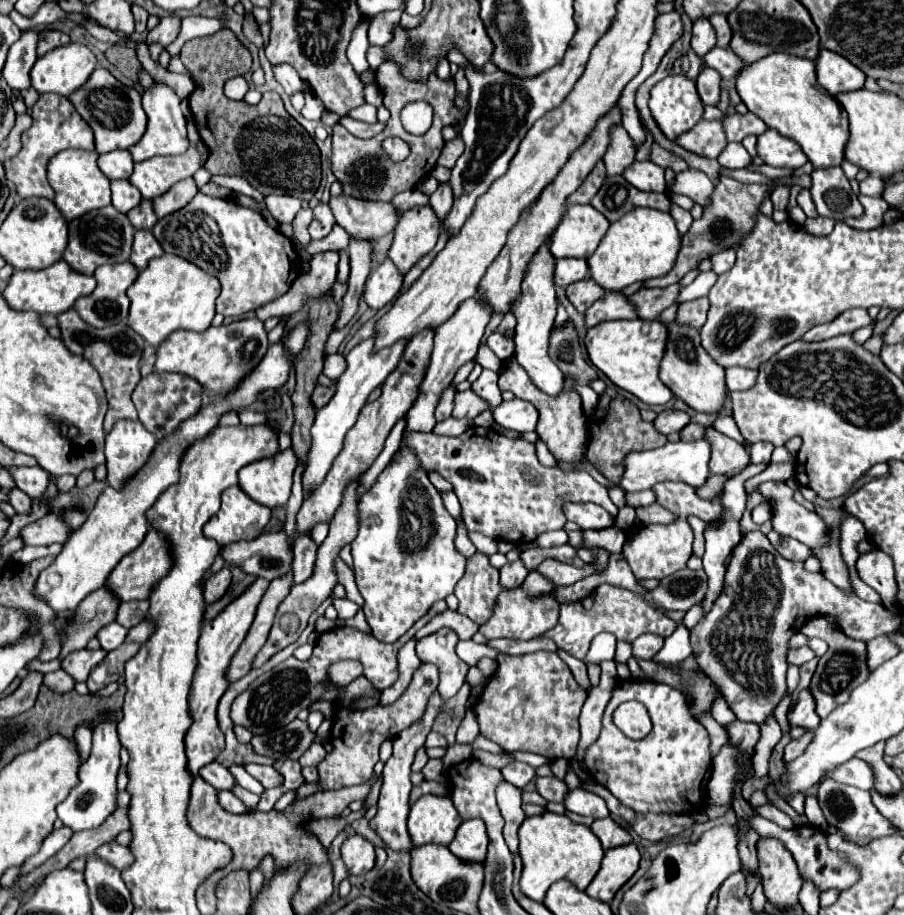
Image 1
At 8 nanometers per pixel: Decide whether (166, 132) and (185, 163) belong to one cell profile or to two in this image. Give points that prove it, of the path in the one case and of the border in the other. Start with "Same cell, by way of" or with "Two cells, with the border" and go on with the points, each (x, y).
Two cells, with the border (135, 163), (143, 162), (156, 156), (184, 154), (189, 148), (187, 121)

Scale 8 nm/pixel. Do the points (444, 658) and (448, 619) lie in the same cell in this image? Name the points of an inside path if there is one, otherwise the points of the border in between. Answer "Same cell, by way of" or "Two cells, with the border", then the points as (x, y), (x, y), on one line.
Two cells, with the border (417, 641), (430, 636), (430, 634), (435, 634), (442, 628), (449, 629)

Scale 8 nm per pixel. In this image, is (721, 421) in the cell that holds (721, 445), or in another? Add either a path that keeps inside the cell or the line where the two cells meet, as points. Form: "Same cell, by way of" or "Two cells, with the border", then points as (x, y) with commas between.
Two cells, with the border (713, 426), (718, 432), (722, 432), (722, 434), (744, 445)

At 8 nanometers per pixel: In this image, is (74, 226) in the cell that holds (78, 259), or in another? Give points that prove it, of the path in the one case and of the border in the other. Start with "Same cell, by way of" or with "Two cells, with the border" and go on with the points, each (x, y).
Same cell, by way of (75, 243)

